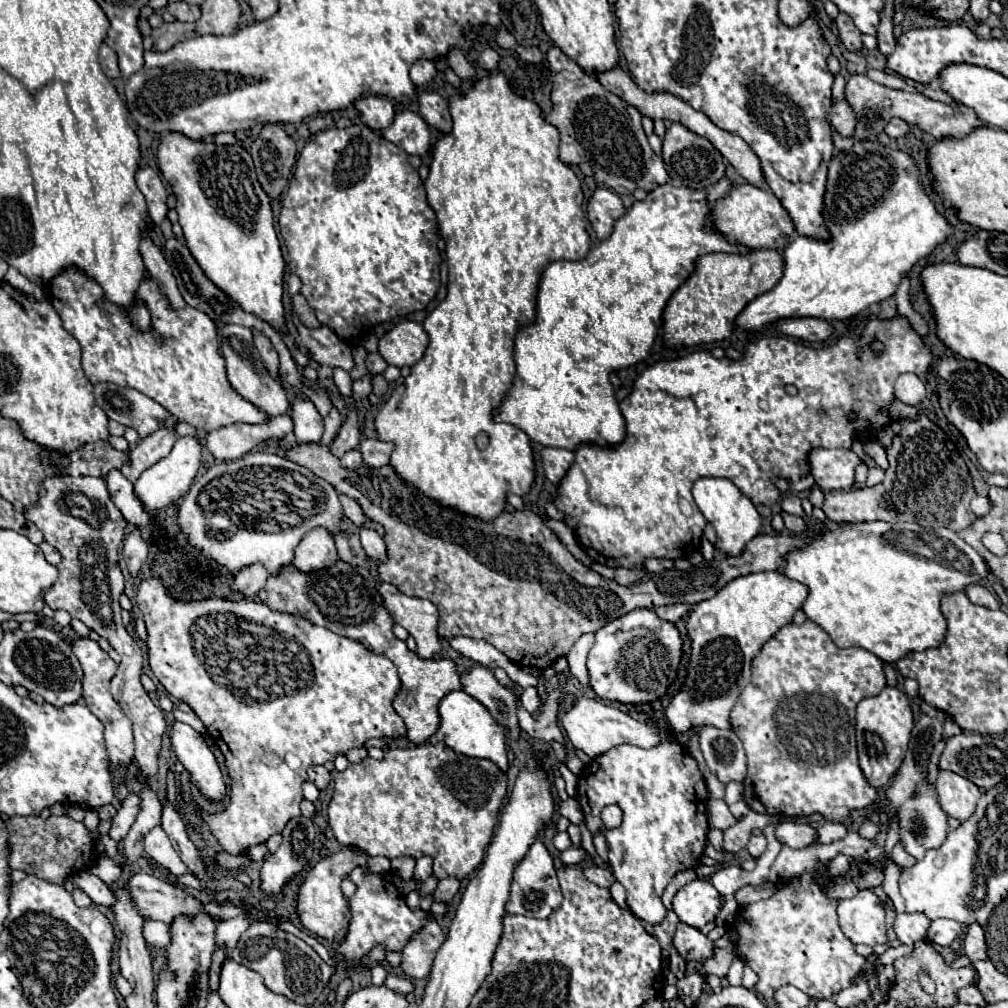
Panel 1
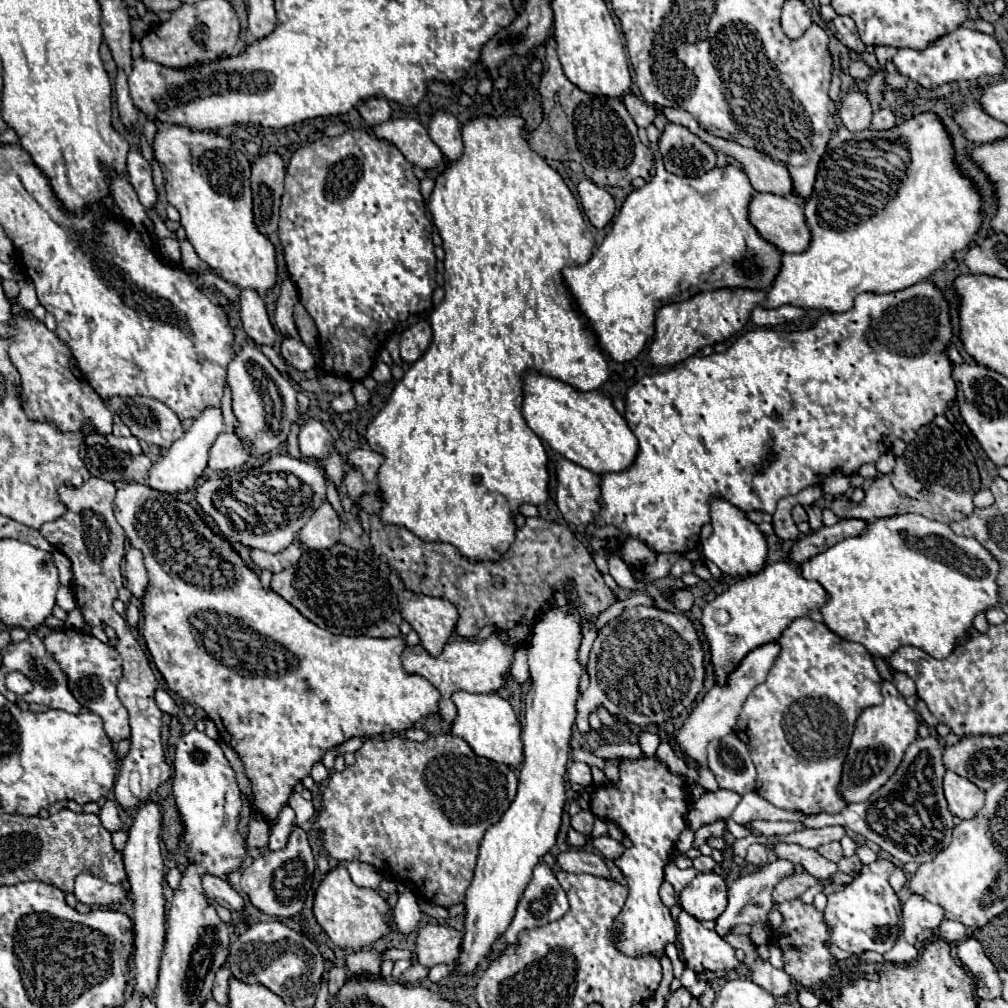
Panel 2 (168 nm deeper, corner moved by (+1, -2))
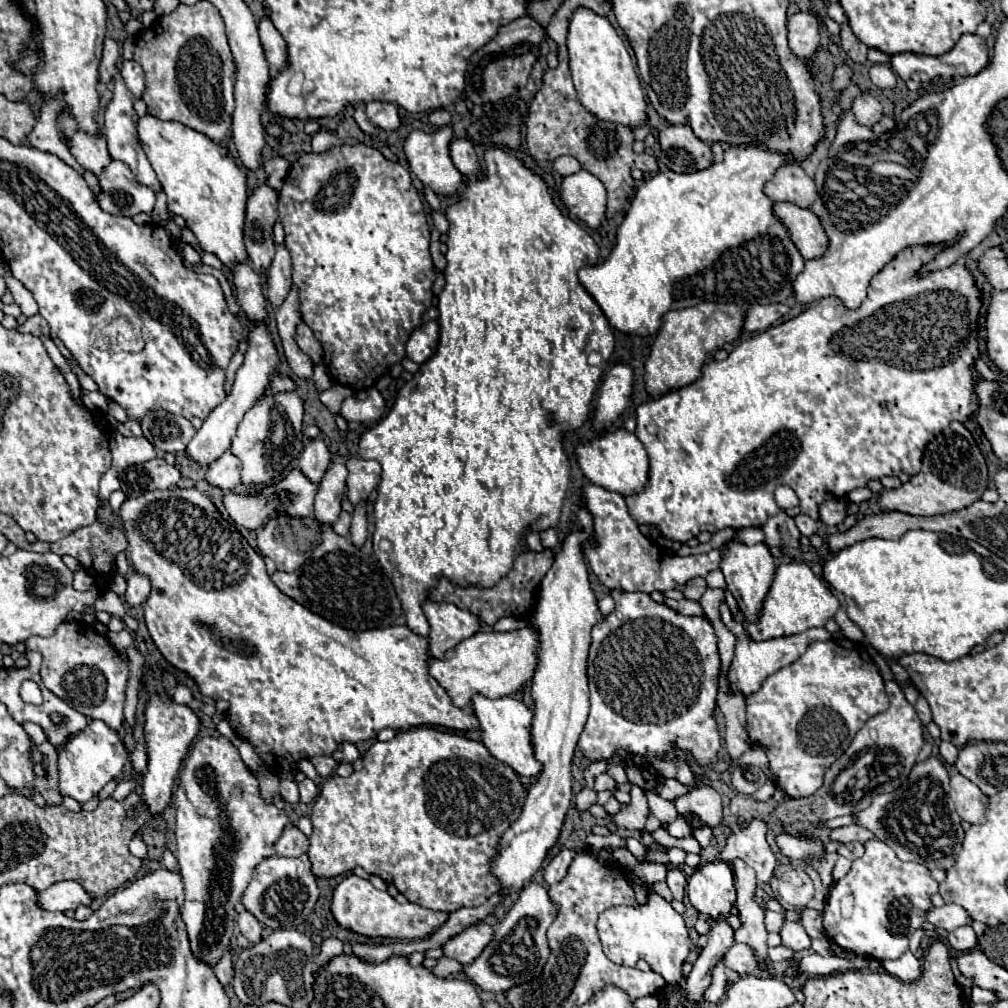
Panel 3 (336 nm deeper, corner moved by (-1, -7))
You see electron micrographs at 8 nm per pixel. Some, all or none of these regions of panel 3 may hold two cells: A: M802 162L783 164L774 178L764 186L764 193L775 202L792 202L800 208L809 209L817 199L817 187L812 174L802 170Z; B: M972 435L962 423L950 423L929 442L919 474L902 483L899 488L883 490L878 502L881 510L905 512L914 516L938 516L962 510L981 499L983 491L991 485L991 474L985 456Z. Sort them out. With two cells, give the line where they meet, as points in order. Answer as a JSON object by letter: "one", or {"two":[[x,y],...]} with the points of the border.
{"A":"one","B":"one"}

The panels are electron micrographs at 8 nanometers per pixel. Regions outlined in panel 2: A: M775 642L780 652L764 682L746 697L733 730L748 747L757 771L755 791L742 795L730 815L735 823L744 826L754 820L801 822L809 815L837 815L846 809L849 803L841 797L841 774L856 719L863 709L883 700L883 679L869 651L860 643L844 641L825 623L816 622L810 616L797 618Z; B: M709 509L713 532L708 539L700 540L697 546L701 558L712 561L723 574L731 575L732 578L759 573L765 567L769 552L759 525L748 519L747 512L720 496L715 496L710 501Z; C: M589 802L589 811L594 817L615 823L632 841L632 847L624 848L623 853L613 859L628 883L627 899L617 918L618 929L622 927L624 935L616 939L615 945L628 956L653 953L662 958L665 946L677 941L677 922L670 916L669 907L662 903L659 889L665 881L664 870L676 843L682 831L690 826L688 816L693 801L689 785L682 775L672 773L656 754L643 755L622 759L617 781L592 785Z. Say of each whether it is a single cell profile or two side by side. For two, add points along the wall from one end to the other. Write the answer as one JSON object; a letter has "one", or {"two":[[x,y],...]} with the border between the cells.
{"A":{"two":[[754,792],[779,808],[803,812],[806,815]]},"B":"one","C":"one"}

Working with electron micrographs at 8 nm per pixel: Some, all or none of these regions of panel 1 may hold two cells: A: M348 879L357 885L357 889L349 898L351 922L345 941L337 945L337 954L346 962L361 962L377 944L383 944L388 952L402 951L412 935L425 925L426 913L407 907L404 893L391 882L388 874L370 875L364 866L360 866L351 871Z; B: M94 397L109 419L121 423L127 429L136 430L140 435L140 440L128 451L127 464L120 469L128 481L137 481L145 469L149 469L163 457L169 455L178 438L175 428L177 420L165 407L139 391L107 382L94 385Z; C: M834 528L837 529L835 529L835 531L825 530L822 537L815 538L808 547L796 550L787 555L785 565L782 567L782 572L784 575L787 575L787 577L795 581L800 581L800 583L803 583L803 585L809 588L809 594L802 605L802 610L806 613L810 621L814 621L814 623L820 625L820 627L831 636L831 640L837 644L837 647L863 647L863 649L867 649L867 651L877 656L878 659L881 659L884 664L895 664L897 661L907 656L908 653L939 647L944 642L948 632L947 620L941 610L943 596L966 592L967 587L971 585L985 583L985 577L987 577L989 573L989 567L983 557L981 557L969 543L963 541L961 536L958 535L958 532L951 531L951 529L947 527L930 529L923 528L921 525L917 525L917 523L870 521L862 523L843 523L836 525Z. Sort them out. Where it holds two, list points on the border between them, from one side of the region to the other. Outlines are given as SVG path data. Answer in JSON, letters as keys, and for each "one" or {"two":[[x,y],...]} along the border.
{"A":"one","B":{"two":[[174,427],[166,425],[140,438]]},"C":"one"}

